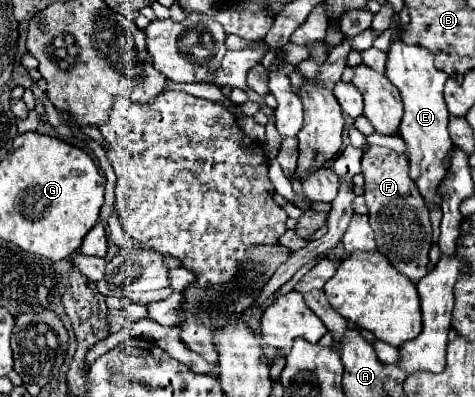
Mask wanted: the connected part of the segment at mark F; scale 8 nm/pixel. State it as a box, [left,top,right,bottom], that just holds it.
[361,146,433,282]

